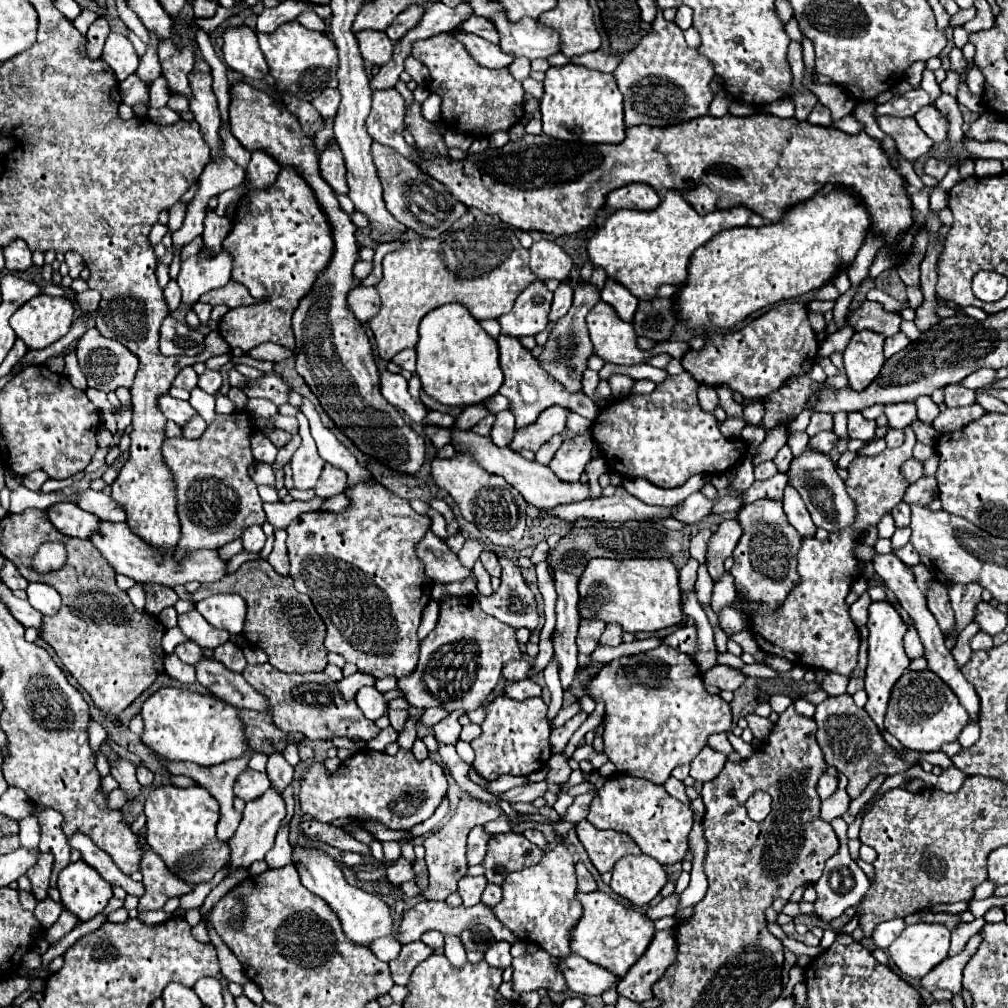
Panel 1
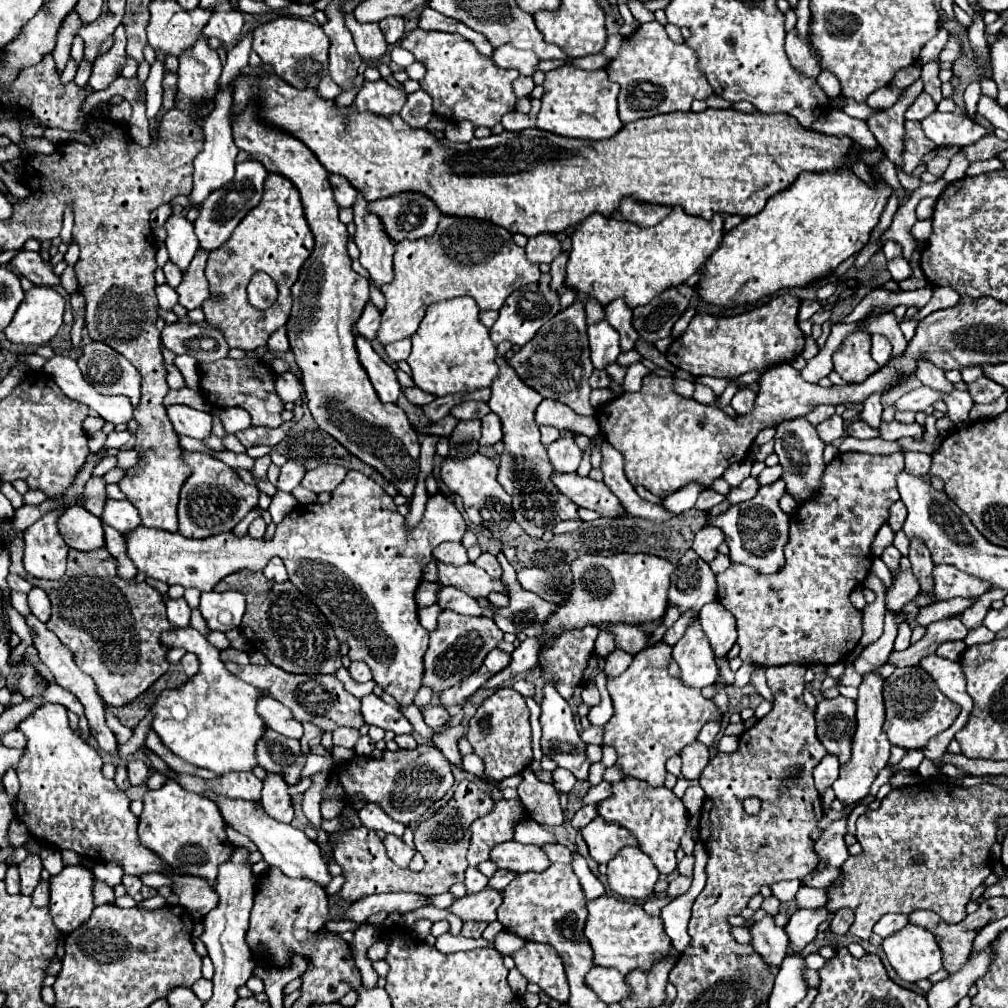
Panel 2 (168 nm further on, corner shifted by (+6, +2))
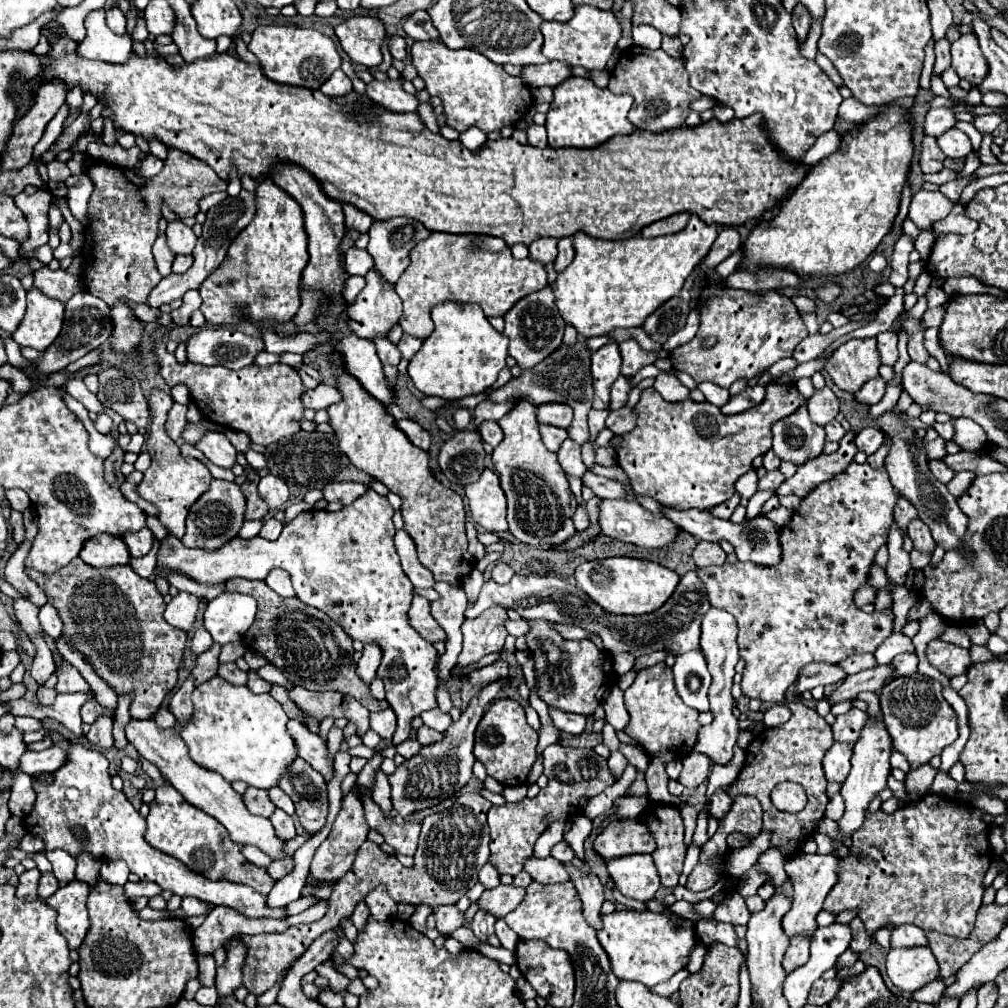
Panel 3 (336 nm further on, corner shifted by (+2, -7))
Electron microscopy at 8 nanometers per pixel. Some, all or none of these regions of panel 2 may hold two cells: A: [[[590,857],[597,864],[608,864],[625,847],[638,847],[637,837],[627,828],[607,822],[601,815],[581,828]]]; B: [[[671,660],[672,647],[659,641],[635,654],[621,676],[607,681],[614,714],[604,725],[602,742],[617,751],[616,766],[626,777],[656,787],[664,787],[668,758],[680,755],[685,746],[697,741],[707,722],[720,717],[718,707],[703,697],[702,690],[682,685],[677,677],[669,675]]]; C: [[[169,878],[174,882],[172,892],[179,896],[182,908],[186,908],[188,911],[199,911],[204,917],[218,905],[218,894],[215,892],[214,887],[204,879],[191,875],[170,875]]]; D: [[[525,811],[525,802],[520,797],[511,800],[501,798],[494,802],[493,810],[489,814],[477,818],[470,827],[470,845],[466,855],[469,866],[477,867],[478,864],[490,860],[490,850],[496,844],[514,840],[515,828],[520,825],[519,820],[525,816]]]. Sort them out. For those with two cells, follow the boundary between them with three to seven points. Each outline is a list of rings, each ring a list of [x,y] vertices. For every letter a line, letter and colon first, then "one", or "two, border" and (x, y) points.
A: one
B: one
C: one
D: one

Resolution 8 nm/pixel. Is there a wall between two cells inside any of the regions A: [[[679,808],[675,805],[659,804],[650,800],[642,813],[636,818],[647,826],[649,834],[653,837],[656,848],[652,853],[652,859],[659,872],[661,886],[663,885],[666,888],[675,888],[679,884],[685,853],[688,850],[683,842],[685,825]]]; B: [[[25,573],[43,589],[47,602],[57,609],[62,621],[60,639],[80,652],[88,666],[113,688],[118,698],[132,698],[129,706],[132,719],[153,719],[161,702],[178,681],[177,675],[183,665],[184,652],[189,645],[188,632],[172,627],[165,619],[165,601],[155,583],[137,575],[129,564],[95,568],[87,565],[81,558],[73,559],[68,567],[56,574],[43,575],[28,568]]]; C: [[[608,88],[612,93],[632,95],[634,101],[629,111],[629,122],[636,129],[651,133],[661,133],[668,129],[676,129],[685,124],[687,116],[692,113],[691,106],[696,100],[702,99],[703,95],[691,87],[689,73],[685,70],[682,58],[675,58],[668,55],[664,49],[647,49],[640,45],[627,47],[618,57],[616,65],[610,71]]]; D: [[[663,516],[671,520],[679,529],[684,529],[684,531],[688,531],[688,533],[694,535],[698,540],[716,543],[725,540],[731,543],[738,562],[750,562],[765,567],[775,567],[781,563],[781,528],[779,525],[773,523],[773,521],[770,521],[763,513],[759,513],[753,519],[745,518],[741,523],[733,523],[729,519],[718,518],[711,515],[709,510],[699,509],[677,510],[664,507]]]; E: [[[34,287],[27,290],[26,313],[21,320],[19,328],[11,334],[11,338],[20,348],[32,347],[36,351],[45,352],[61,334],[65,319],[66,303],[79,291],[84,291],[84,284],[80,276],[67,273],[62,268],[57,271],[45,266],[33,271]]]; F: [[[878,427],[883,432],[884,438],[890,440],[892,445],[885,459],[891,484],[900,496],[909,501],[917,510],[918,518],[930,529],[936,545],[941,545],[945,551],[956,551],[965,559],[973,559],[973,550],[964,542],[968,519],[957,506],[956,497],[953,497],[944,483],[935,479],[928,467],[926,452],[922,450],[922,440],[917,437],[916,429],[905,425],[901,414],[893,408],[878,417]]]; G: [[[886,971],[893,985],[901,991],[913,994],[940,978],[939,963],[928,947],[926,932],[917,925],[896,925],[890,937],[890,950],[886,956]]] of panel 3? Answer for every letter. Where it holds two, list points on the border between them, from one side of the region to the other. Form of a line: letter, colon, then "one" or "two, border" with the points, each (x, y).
A: one
B: one
C: one
D: one
E: two, border (34, 286), (48, 296), (57, 298), (65, 304)
F: one
G: two, border (927, 946), (908, 946), (890, 948)

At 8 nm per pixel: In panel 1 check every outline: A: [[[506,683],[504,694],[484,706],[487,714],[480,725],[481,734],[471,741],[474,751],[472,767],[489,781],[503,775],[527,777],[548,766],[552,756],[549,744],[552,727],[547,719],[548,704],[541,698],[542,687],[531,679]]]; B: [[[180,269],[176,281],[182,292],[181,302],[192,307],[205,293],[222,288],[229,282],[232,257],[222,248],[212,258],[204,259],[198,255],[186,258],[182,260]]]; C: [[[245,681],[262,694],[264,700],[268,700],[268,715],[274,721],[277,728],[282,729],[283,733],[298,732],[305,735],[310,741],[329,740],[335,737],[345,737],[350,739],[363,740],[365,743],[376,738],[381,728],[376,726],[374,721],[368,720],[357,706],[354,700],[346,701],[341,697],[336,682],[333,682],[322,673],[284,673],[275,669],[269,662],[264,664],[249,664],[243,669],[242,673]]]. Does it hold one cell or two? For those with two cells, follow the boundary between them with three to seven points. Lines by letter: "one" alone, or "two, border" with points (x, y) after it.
A: two, border (503, 695), (519, 700), (531, 696), (540, 697)
B: one
C: one

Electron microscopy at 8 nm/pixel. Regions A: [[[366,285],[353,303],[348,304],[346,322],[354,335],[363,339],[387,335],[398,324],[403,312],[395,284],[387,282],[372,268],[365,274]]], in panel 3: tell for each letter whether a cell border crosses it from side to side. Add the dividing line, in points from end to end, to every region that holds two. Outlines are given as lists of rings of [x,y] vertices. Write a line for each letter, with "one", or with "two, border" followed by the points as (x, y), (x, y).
A: one

